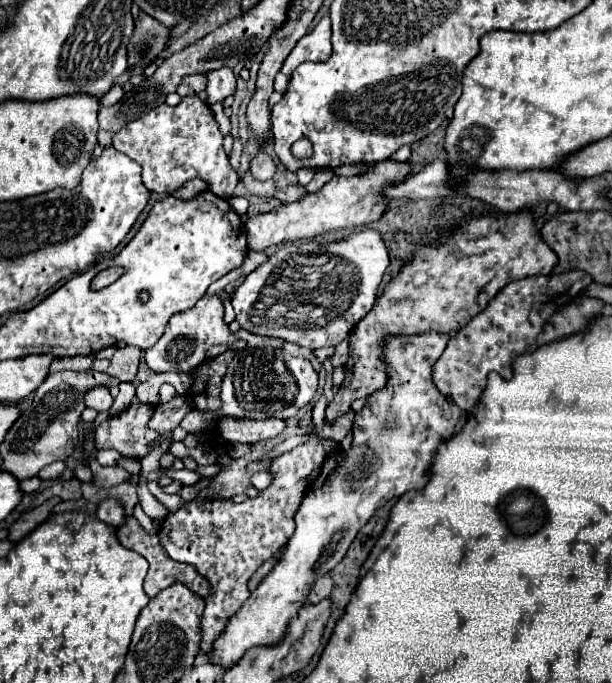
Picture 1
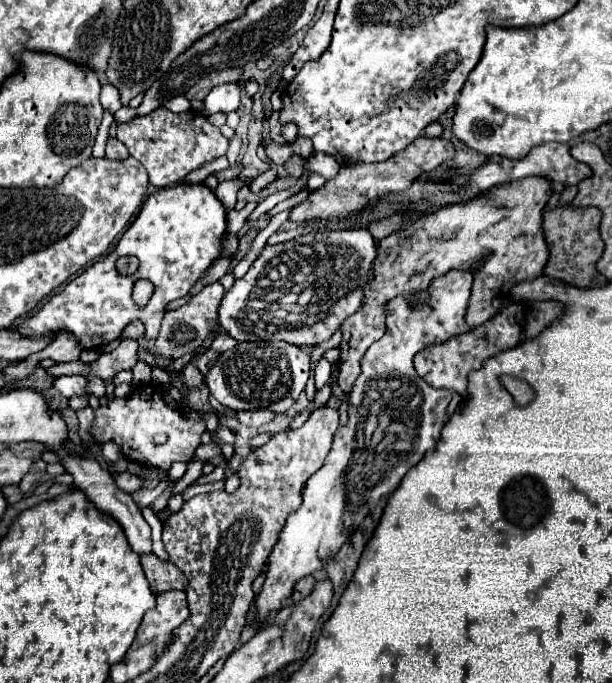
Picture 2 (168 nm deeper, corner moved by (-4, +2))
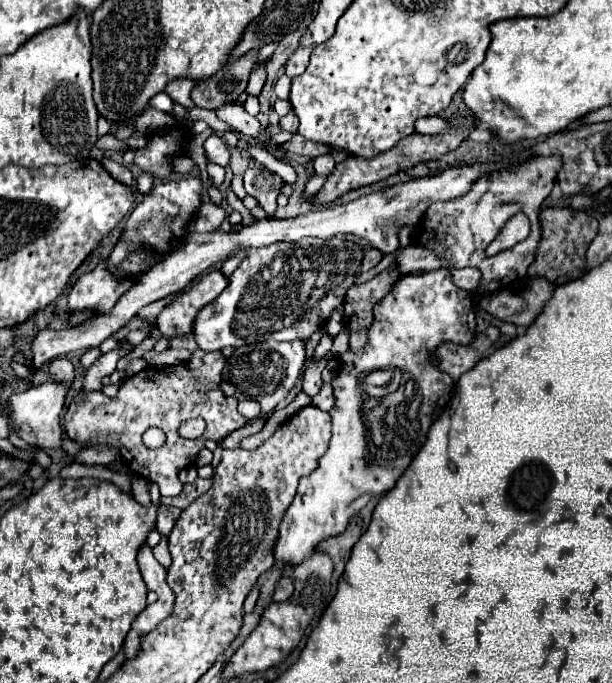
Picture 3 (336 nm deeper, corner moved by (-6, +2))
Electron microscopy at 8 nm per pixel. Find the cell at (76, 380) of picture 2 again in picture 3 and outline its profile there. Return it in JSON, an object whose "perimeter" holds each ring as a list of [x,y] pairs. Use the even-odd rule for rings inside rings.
{"perimeter":[[[57,357],[49,363],[49,373],[51,373],[51,379],[55,381],[71,381],[75,379],[75,369],[71,365],[69,359],[65,357]]]}

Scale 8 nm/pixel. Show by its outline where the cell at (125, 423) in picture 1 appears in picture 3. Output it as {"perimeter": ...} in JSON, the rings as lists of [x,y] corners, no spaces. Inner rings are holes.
{"perimeter":[[[197,349],[191,353],[187,363],[171,365],[165,369],[145,367],[137,375],[127,377],[115,397],[105,397],[101,391],[81,391],[67,407],[65,431],[69,439],[77,441],[83,447],[101,443],[117,447],[133,473],[149,479],[151,483],[157,483],[163,497],[175,497],[183,489],[183,483],[179,481],[179,471],[195,463],[195,457],[205,447],[205,441],[221,441],[223,437],[247,423],[247,419],[243,419],[243,415],[239,415],[237,411],[237,399],[219,391],[223,367],[225,357],[221,351],[205,353]],[[197,417],[205,419],[205,433],[199,439],[179,437],[179,425]],[[149,427],[159,427],[165,431],[167,439],[163,447],[149,449],[143,445],[141,435]]]}

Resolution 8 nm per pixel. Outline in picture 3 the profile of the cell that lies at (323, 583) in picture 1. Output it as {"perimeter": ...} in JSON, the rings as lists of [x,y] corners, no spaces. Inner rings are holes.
{"perimeter":[[[281,577],[277,583],[275,583],[275,593],[273,593],[273,601],[281,603],[285,599],[289,599],[293,593],[293,581],[289,577]]]}

